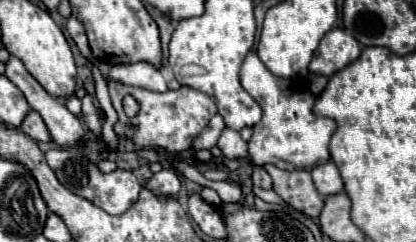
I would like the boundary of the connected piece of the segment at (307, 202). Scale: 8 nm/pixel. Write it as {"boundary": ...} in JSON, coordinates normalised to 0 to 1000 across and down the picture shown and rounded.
{"boundary":[[[635,682],[654,731],[654,781],[707,864],[760,905],[779,855],[779,814],[760,789],[745,707],[678,707],[659,682]]]}

